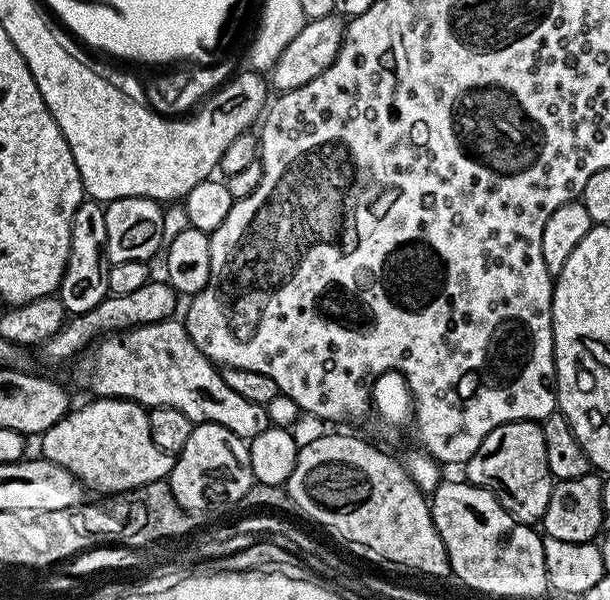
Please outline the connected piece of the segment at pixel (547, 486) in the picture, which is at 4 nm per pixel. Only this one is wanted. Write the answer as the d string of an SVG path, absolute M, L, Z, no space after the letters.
M541 422L499 424L499 428L487 432L483 444L464 463L463 470L471 485L491 492L517 522L537 524L544 519L555 479L547 468L547 444L543 444Z

